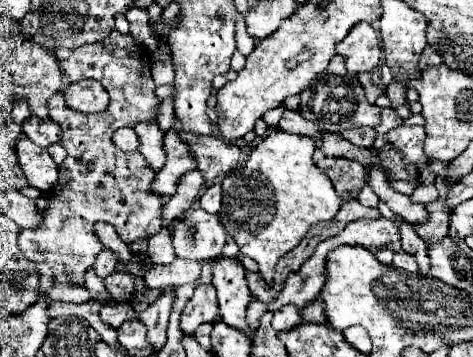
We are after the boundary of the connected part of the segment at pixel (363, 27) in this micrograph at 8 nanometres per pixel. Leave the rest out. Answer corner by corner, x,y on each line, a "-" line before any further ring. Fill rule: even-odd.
359,22
349,34
335,46
337,54
345,58
345,66
349,72
369,72
379,64
381,48
377,32
369,22

